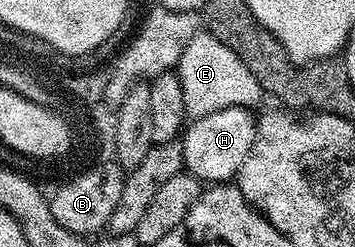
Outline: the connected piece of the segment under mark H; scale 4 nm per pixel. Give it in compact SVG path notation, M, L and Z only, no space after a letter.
M230 108L193 119L183 129L180 149L184 168L201 182L228 182L246 162L256 137L257 117L247 108Z

